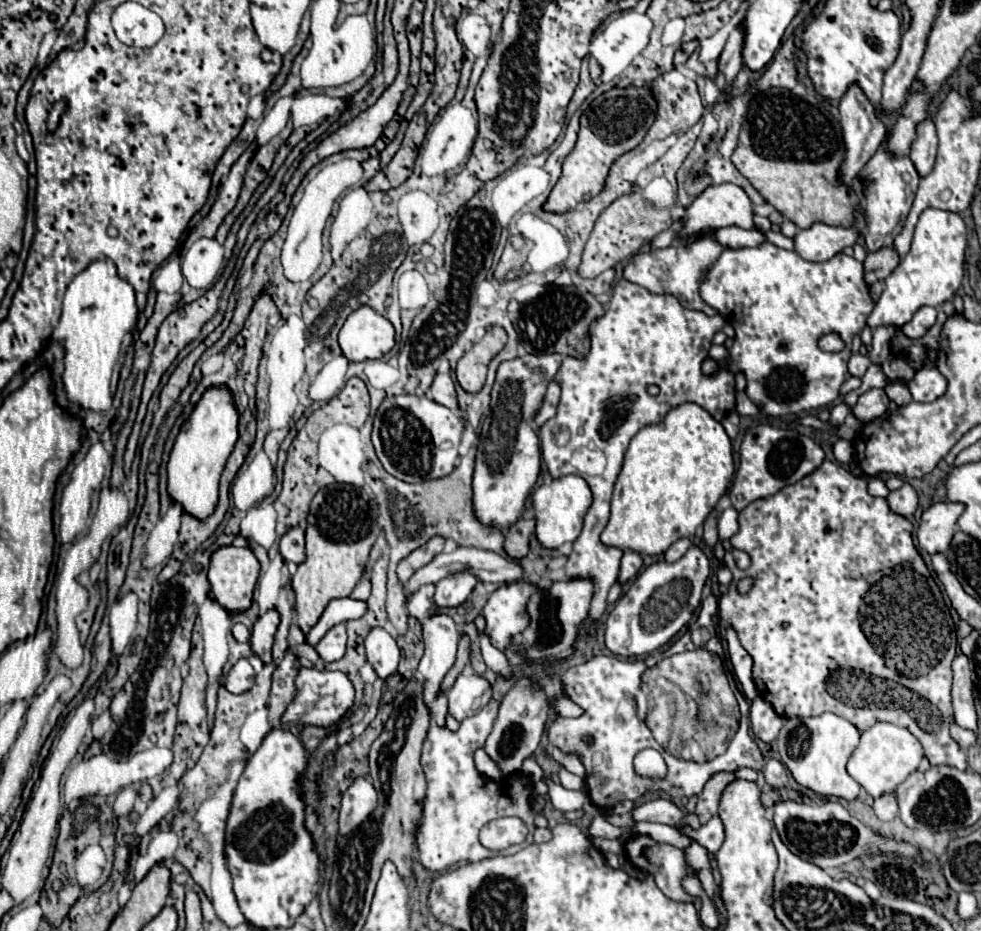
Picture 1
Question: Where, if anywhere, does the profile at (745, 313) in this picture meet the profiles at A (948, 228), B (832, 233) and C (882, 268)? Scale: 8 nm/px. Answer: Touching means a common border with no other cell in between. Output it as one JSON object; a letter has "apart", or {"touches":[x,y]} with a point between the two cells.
{"A":{"touches":[869,314]},"B":{"touches":[814,262]},"C":{"touches":[864,275]}}

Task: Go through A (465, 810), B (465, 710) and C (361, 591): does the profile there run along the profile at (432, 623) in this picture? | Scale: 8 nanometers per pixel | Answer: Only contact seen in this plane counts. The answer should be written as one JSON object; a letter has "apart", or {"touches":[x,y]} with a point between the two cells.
{"A":{"touches":[438,726]},"B":{"touches":[447,702]},"C":"apart"}

